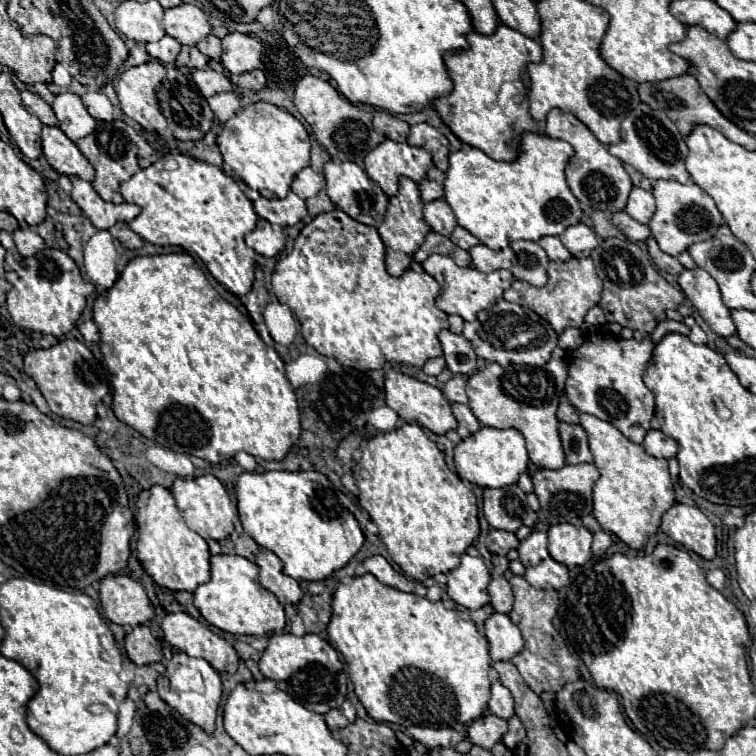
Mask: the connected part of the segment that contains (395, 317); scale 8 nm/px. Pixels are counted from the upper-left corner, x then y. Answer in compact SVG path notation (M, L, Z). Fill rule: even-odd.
M339 208L319 214L299 232L293 252L277 262L271 284L277 300L289 306L301 322L305 342L343 366L375 370L385 362L399 362L421 368L427 360L443 354L437 334L449 324L447 314L435 306L439 284L429 274L417 274L413 270L403 272L399 278L389 276L385 270L385 246L377 230L355 222Z

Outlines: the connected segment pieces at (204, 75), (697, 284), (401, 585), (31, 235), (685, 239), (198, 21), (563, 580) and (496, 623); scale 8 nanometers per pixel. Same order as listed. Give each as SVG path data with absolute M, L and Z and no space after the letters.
M211 68L195 70L195 72L193 72L193 82L197 84L199 92L201 92L205 98L209 98L209 96L213 96L213 94L217 94L217 92L229 92L229 90L233 90L231 80L229 80L225 74L219 74L219 72L211 70Z
M699 266L691 270L685 268L679 274L677 282L685 292L685 296L691 300L691 304L695 306L695 310L701 314L701 318L709 324L709 328L715 334L723 338L735 334L735 324L731 320L729 308L721 300L719 286L703 268Z
M371 556L363 562L363 566L367 568L369 574L373 574L379 582L387 584L387 586L393 586L401 592L411 592L411 594L417 594L417 596L425 596L427 594L427 586L417 582L417 580L409 580L407 576L403 576L401 572L397 572L383 556Z
M23 226L23 228L15 230L15 232L13 232L13 240L15 240L17 250L19 250L19 254L21 254L23 258L35 256L37 252L41 252L41 250L45 248L43 238L41 238L37 232L33 232L29 226Z
M655 180L651 192L657 202L657 210L653 218L649 220L649 228L659 248L671 256L677 256L689 244L709 240L717 232L717 228L723 224L723 218L713 198L707 192L703 192L695 182L681 184L677 180Z
M179 4L175 8L167 8L163 28L169 36L189 46L195 46L201 38L211 34L209 16L195 4Z
M547 558L547 560L541 560L541 564L527 568L525 580L535 588L559 590L569 584L569 572L563 564L555 562L553 558Z
M493 612L485 620L485 638L493 660L511 660L523 648L523 638L517 624L501 612Z

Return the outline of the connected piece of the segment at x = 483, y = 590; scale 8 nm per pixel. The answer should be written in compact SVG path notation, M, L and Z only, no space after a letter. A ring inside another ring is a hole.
M463 554L461 564L455 570L447 572L447 594L459 606L475 610L489 602L489 580L489 570L481 558Z

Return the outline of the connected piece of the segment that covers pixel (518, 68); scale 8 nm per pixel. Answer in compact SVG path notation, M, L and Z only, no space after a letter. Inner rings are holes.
M499 24L489 36L479 32L467 34L469 50L445 52L443 62L453 80L453 90L447 96L433 100L433 108L449 130L465 144L483 150L493 160L515 160L521 134L531 130L539 132L535 120L529 114L527 102L527 62L541 60L541 44L523 36L521 32ZM503 82L511 82L519 92L505 106L499 104L497 94Z

